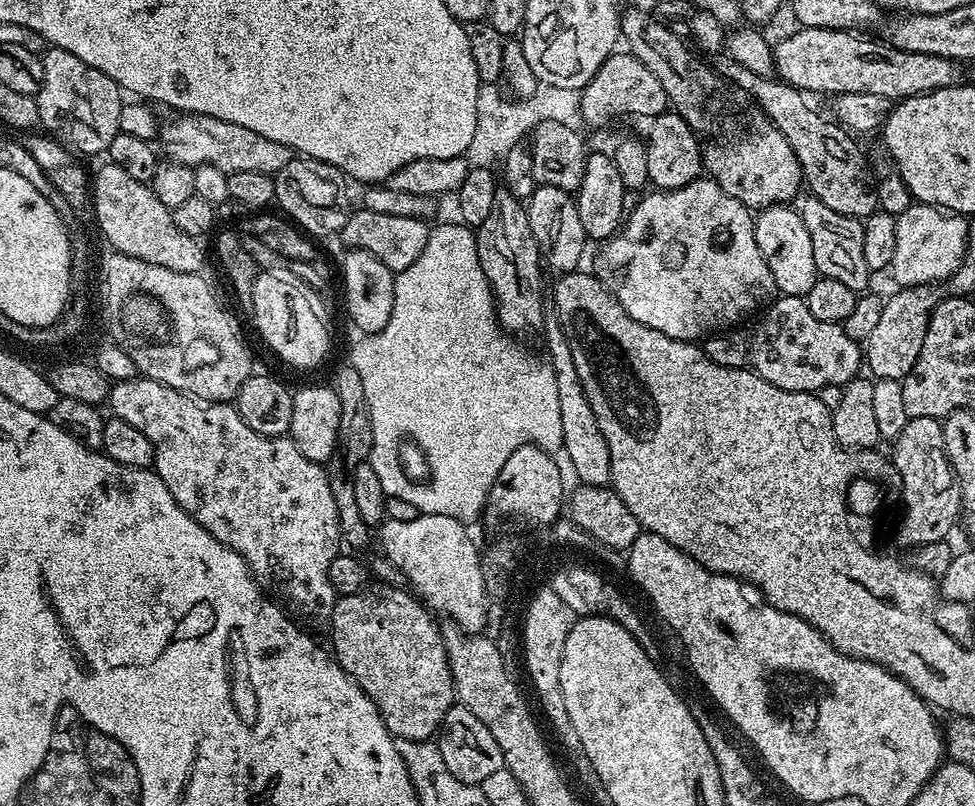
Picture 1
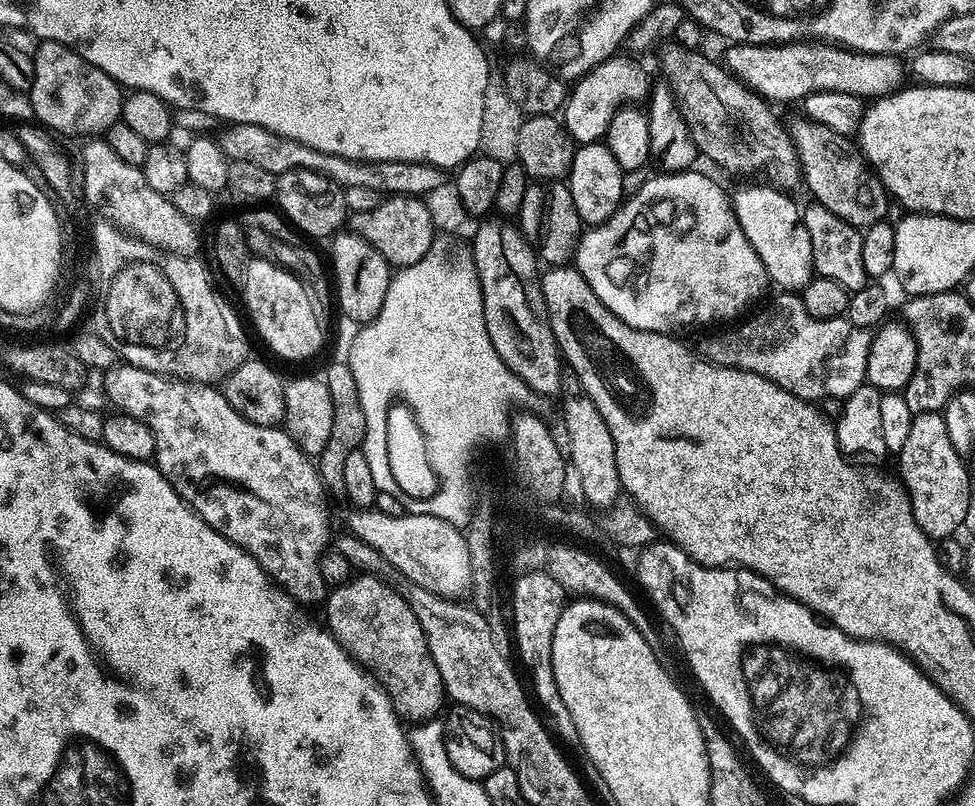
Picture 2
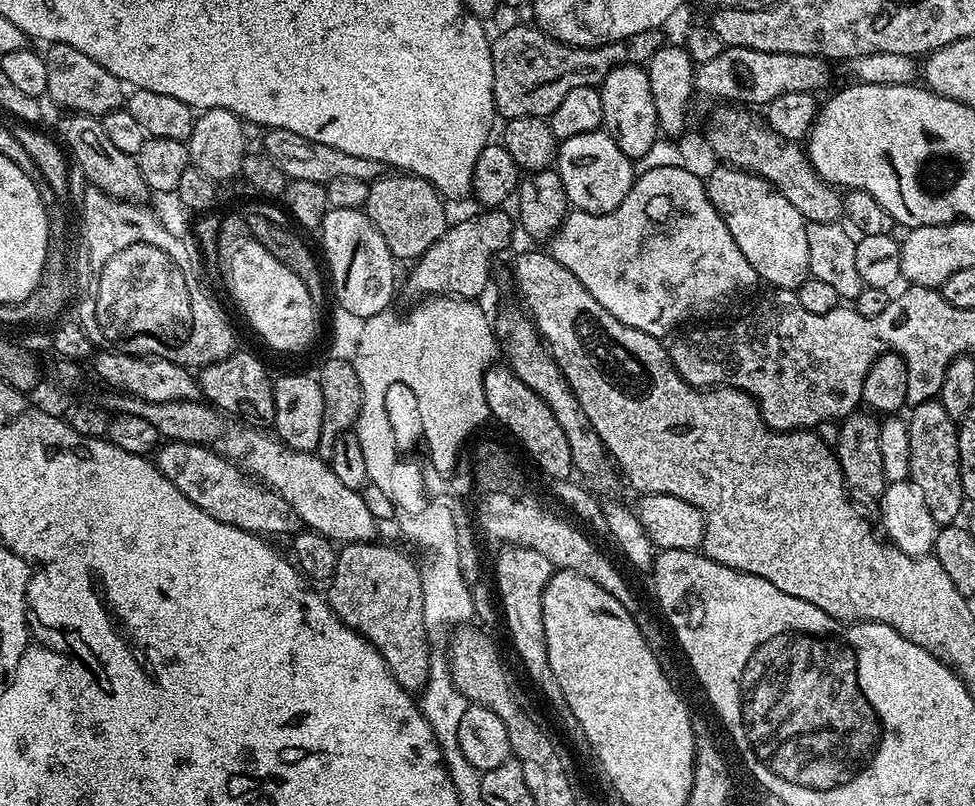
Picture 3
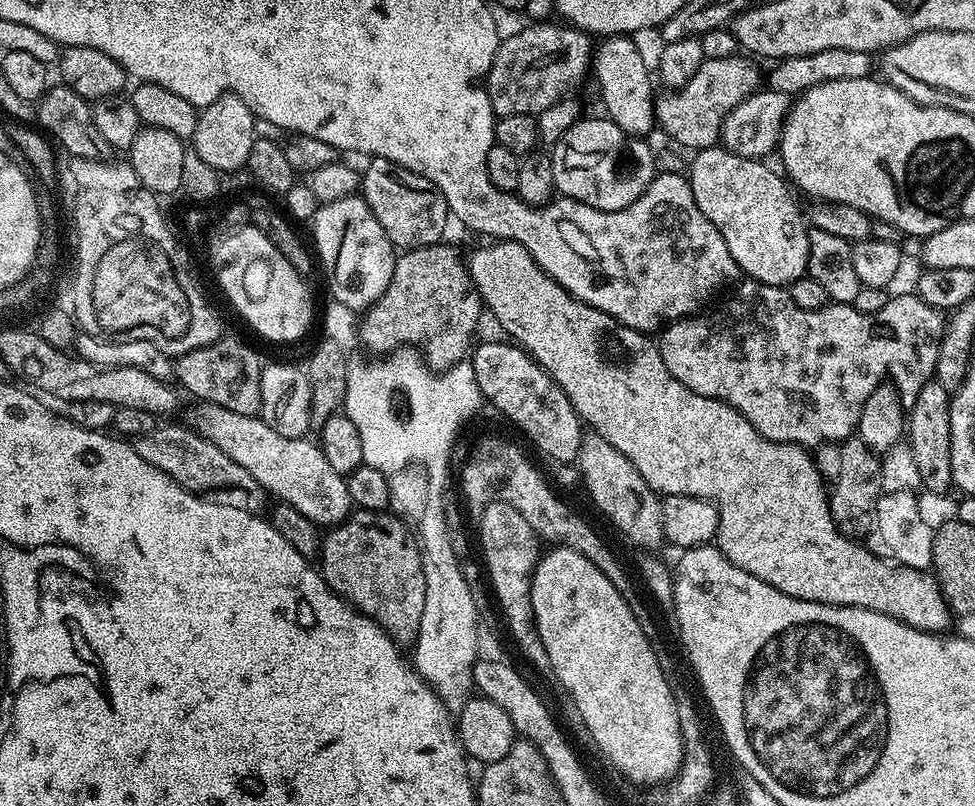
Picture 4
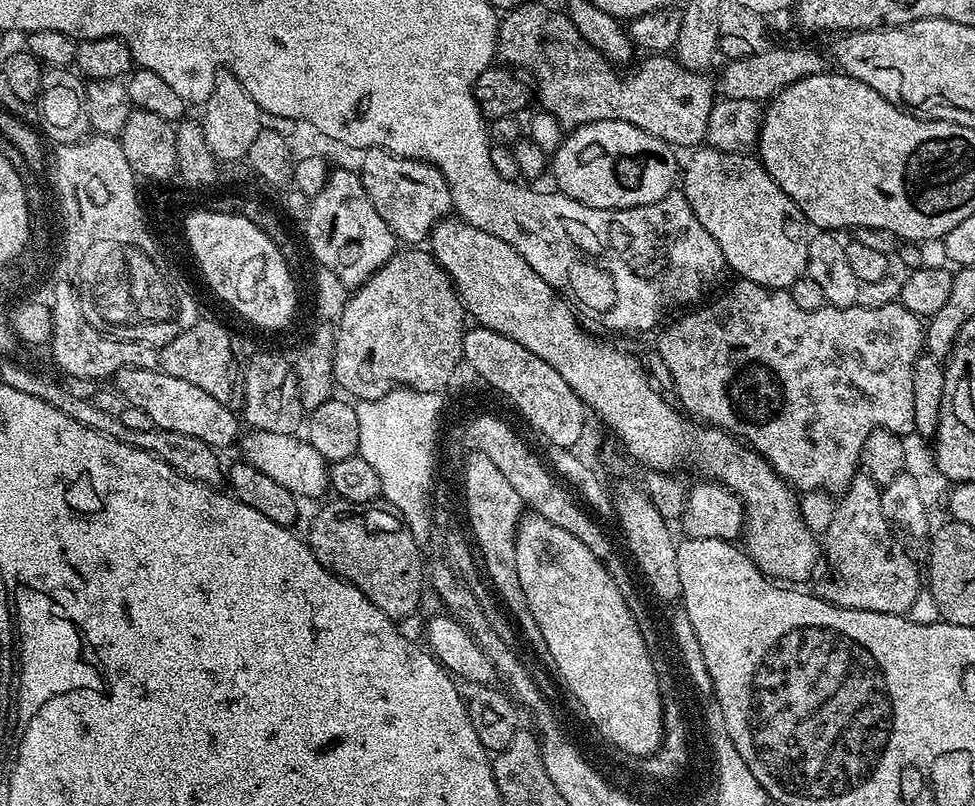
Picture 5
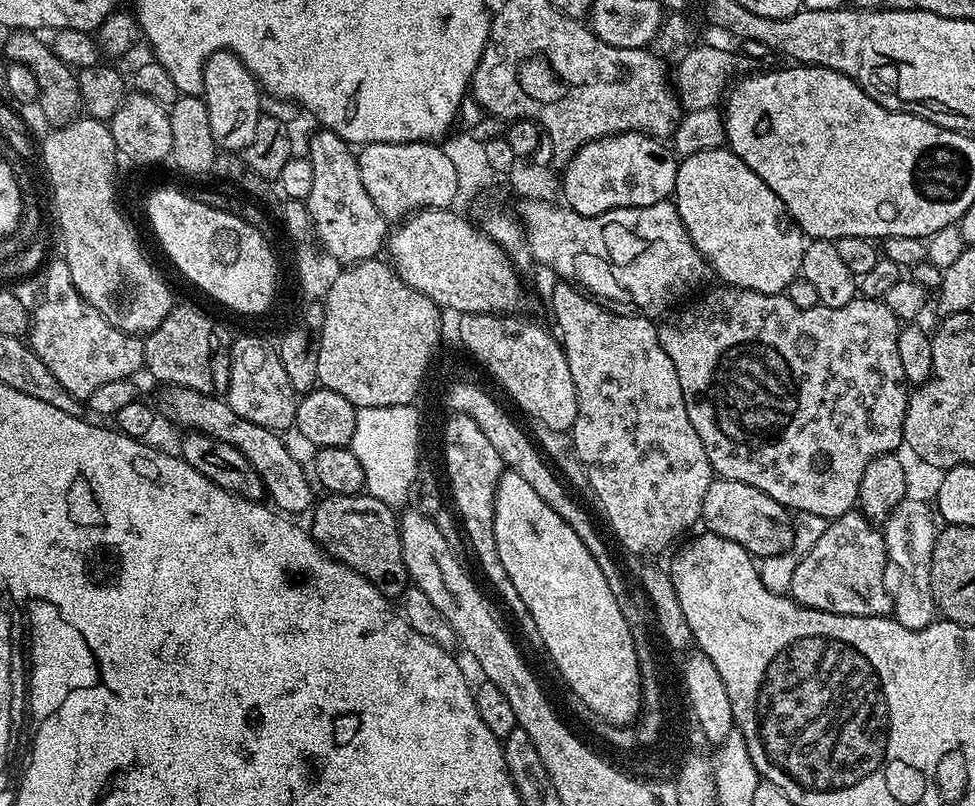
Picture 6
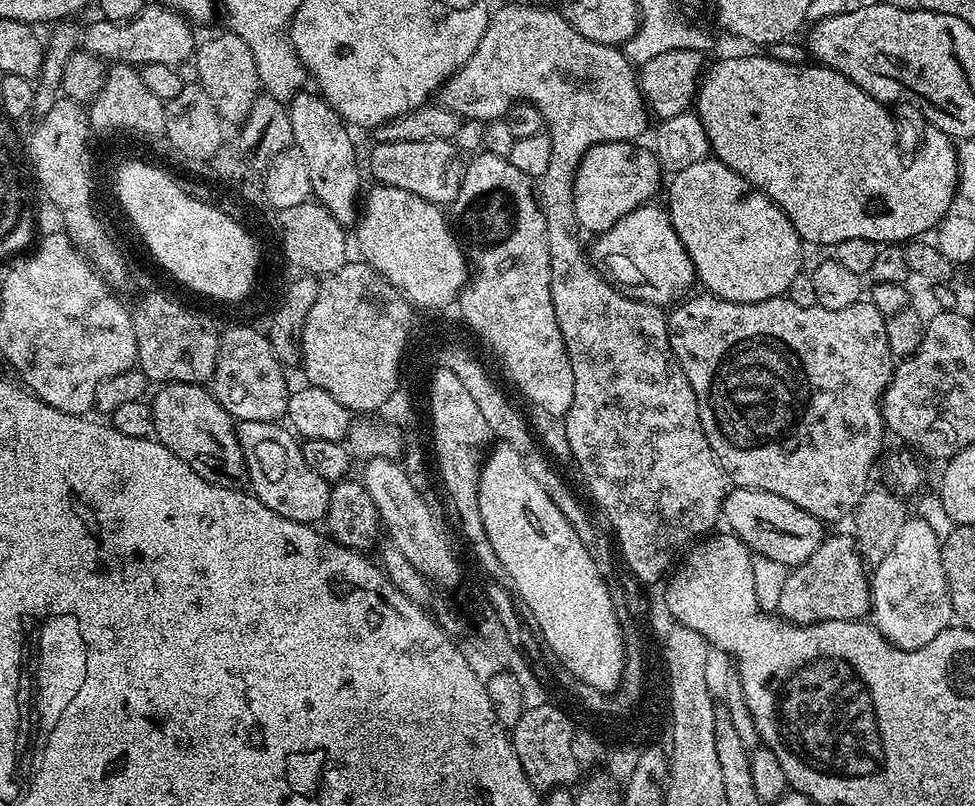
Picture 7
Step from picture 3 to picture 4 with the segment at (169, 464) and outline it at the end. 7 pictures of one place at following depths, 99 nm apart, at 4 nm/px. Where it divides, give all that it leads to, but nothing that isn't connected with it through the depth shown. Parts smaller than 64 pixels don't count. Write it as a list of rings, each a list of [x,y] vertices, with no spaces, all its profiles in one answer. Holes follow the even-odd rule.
[[[157,426],[150,434],[142,435],[131,441],[133,450],[142,458],[142,462],[150,462],[162,474],[174,478],[187,492],[197,494],[220,494],[216,492],[228,492],[227,503],[235,508],[241,508],[247,512],[263,513],[266,493],[260,487],[260,483],[252,477],[250,470],[242,470],[234,458],[226,458],[214,442],[201,438],[197,431],[192,431],[182,426]]]

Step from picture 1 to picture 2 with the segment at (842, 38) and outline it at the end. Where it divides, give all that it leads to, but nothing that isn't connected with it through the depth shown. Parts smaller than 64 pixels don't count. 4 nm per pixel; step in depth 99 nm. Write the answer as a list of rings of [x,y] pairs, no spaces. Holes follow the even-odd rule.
[[[823,42],[734,44],[725,49],[723,67],[769,102],[800,102],[815,92],[879,98],[897,91],[902,84],[899,59],[896,56],[871,56],[868,52],[849,52],[846,48]]]

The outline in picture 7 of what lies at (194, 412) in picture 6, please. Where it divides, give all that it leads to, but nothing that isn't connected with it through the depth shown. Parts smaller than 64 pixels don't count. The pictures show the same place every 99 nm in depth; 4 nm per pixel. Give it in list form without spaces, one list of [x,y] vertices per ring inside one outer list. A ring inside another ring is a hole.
[[[242,420],[237,423],[236,433],[246,458],[251,495],[259,498],[262,506],[274,510],[274,514],[290,518],[290,522],[319,525],[319,520],[321,523],[328,515],[332,490],[329,481],[318,478],[306,466],[301,441],[280,422]]]

